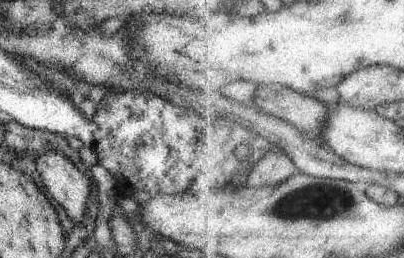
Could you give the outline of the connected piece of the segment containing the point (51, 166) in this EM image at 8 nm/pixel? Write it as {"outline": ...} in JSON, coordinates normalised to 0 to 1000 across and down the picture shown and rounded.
{"outline":[[[119,585],[89,609],[89,651],[114,744],[163,814],[183,860],[203,860],[223,760],[223,698],[151,589]]]}

